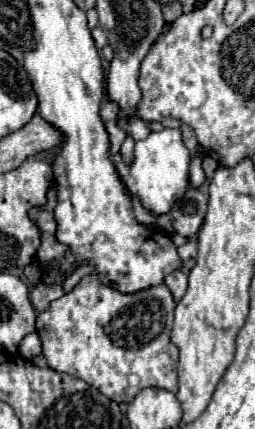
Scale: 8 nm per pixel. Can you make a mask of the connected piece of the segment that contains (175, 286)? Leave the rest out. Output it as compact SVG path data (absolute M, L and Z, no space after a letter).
M179 269L179 271L175 271L173 275L167 275L167 277L165 277L165 285L169 287L175 303L179 303L179 299L181 299L181 297L185 295L185 291L187 291L187 275Z

